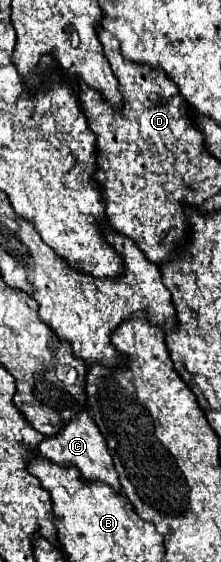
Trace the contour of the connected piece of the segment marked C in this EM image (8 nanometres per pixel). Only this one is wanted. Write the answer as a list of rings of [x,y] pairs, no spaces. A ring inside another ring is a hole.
[[[81,411],[75,419],[71,419],[55,437],[45,437],[39,445],[39,453],[49,459],[51,463],[59,465],[59,467],[77,467],[81,473],[81,479],[91,483],[91,481],[101,481],[107,483],[109,487],[113,487],[113,491],[123,493],[121,485],[119,485],[119,477],[113,465],[113,459],[107,451],[107,443],[101,435],[101,431],[97,429],[95,421],[87,415],[87,411]]]

